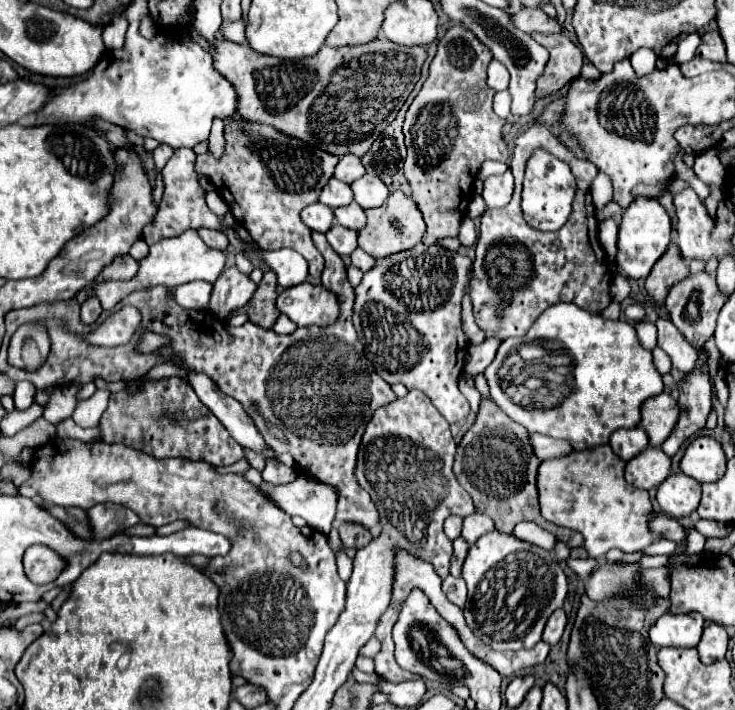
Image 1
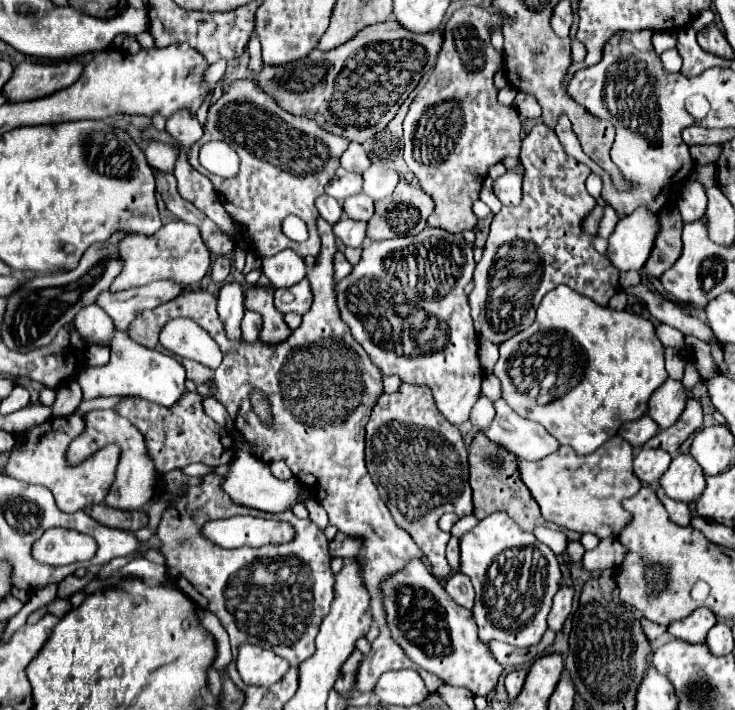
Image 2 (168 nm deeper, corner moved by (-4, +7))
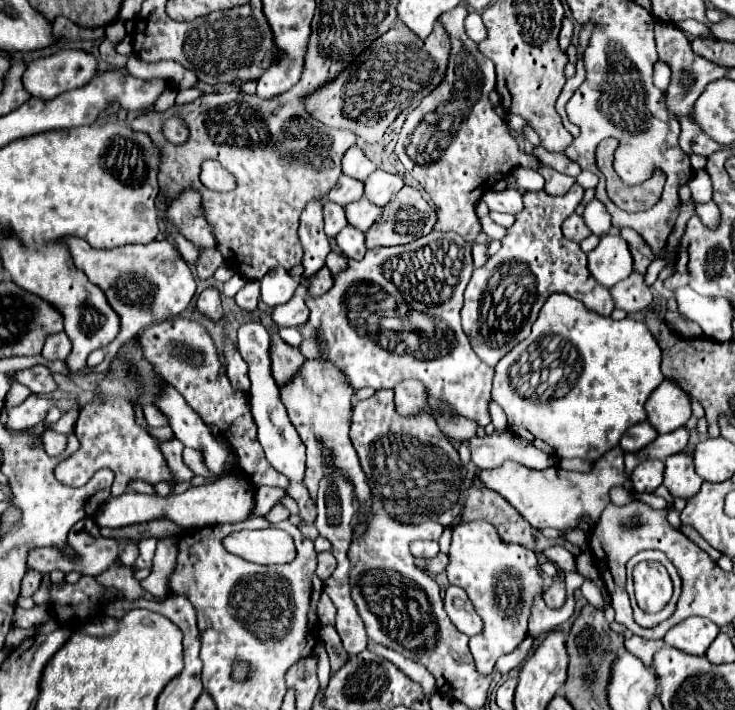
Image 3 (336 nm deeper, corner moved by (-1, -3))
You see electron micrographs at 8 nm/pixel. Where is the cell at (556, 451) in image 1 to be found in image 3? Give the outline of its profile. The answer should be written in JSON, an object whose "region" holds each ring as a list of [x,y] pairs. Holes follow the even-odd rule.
{"region":[[[513,431],[485,435],[483,439],[473,437],[469,441],[469,451],[477,469],[499,467],[505,459],[513,459],[531,469],[547,469],[555,465],[551,455],[545,455],[531,443],[525,443],[525,439],[519,439],[519,435],[513,435]]]}

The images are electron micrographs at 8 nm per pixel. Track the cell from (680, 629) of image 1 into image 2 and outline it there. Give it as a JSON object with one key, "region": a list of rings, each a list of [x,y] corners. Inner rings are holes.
{"region":[[[698,607],[688,617],[672,621],[668,625],[668,633],[688,643],[704,643],[712,625],[716,625],[714,613],[708,607]]]}

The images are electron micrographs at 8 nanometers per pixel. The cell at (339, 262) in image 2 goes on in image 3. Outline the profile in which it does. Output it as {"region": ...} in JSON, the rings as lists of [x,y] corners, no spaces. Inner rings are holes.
{"region":[[[321,267],[313,277],[309,277],[309,279],[307,279],[307,277],[301,277],[299,283],[307,289],[307,293],[309,293],[311,297],[319,297],[319,295],[323,295],[325,291],[329,291],[331,273],[329,273],[327,267]]]}

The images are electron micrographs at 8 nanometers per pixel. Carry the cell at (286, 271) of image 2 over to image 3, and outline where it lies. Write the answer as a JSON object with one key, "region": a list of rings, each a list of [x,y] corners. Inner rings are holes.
{"region":[[[283,267],[269,271],[259,283],[261,283],[261,301],[267,307],[277,307],[287,303],[293,297],[295,289],[299,287],[299,279],[291,277],[289,271],[285,271]]]}

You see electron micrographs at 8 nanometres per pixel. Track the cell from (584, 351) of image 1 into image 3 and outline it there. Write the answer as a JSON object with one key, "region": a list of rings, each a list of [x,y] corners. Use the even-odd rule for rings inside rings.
{"region":[[[557,293],[557,295],[551,295],[551,297],[547,299],[547,303],[543,305],[543,309],[541,309],[537,321],[533,323],[531,335],[529,335],[525,341],[521,341],[517,347],[513,347],[513,351],[509,351],[509,353],[497,363],[497,367],[495,367],[495,377],[493,377],[493,391],[491,391],[491,397],[493,397],[493,401],[499,403],[501,409],[505,411],[507,419],[509,419],[509,429],[511,429],[513,433],[517,433],[519,437],[527,439],[529,443],[533,443],[535,447],[539,447],[539,449],[543,449],[545,453],[555,455],[555,457],[559,457],[559,459],[563,459],[563,457],[565,457],[565,459],[579,457],[579,459],[597,461],[597,459],[601,459],[609,449],[613,449],[613,447],[619,445],[621,435],[623,435],[631,425],[637,425],[637,423],[645,421],[647,415],[645,415],[645,407],[643,407],[643,405],[645,405],[647,397],[653,393],[653,389],[655,389],[663,379],[665,379],[665,377],[663,377],[663,373],[661,373],[661,347],[659,347],[657,339],[651,335],[651,331],[645,327],[643,321],[635,321],[635,319],[629,319],[629,317],[625,317],[625,319],[621,319],[621,321],[613,321],[611,317],[601,317],[601,315],[597,315],[597,313],[585,309],[585,305],[583,305],[581,301],[577,301],[577,299],[573,299],[573,297],[569,297],[569,295],[563,295],[563,293]],[[555,367],[561,367],[563,379],[561,379],[557,385],[549,385],[549,383],[547,383],[547,377],[543,377],[543,375],[549,375],[549,371],[555,369]]]}

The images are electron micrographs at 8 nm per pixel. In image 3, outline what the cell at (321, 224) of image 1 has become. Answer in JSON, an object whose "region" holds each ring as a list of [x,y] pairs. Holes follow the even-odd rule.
{"region":[[[325,201],[325,233],[327,237],[335,237],[345,225],[347,225],[347,219],[345,219],[345,209],[333,201]]]}

